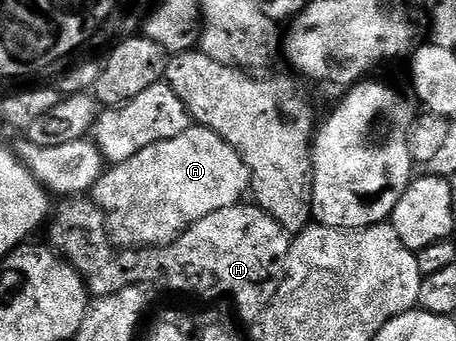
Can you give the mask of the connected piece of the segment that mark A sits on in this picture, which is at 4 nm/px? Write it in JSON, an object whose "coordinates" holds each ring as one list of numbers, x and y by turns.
{"coordinates":[[193,125,189,129,185,129,185,133,181,133,181,137,169,137,169,141,157,141,153,145,149,145,145,149,141,149,141,153,137,153,128,163,116,163,104,170,103,176,97,181,93,192,93,201,103,210,104,216,109,224,109,230,113,236,114,242,120,248,146,249,148,247,169,247,172,243,176,243,189,228,197,221,201,221,210,214,217,213,221,209,229,209,236,206,240,202,239,199,244,194,248,194,251,186,251,170,247,167,239,151,233,145,226,143,225,140,217,133,213,133,204,127]]}

